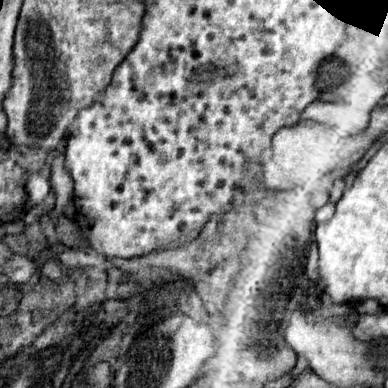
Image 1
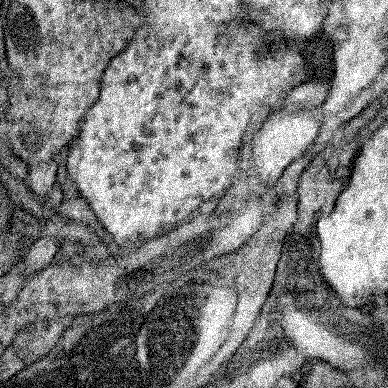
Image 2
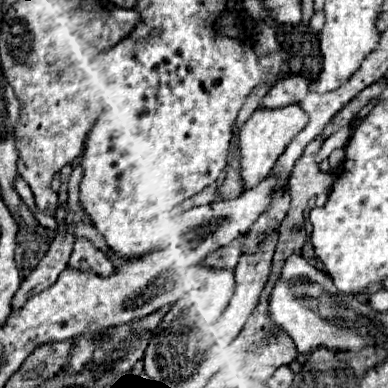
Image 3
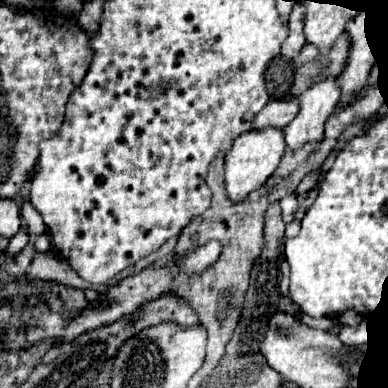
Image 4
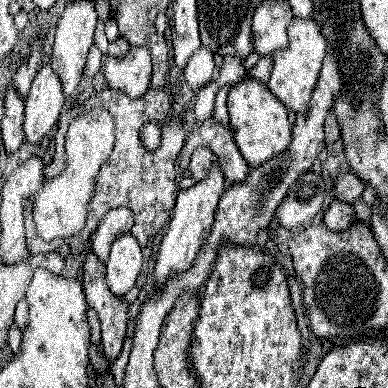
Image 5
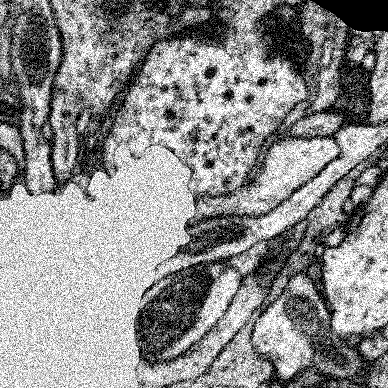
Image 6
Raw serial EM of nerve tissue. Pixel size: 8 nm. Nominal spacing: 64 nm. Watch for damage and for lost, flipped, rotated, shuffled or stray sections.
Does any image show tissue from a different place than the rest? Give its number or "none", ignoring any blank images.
5

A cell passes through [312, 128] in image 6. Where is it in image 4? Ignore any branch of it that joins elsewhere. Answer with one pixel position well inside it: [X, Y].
[276, 115]

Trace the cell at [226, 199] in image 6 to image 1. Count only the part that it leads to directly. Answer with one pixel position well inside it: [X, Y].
[296, 150]

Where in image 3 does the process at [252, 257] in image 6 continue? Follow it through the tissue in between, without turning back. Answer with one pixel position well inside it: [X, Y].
[228, 257]

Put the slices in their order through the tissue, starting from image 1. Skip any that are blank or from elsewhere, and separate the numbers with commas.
1, 4, 2, 3, 6

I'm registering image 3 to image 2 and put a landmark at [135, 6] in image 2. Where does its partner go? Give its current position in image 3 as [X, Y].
[122, 2]

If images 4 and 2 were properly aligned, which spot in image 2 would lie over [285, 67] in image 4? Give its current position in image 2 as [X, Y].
[326, 43]

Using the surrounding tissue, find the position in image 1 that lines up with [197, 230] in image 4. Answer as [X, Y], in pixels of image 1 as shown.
[225, 217]

